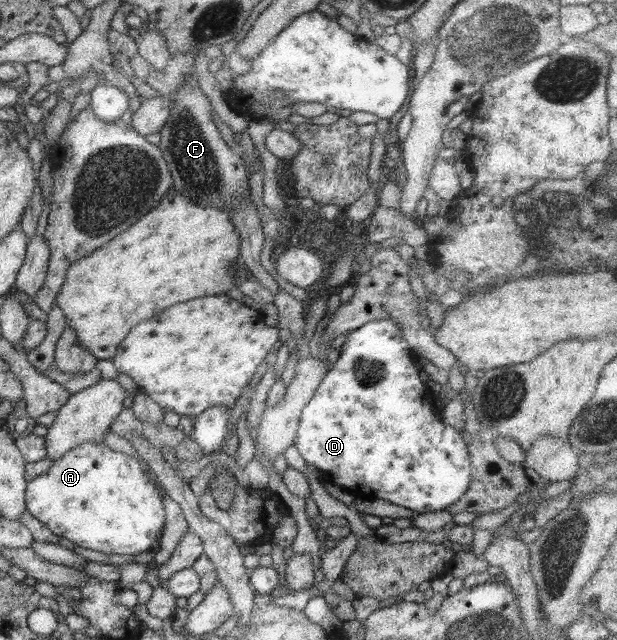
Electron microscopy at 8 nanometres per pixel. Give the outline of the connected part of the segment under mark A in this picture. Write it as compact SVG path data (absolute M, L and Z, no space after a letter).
M86 442L79 444L76 448L70 449L70 452L54 461L54 464L46 470L46 472L27 482L25 494L25 510L27 510L34 518L43 522L54 534L57 534L63 542L70 546L82 546L82 548L90 548L96 552L104 552L104 554L128 554L137 555L151 548L154 542L159 541L164 528L164 509L162 506L162 495L158 487L150 480L150 477L144 473L141 464L137 458L130 454L122 452L114 452L104 443L96 444L95 442Z

